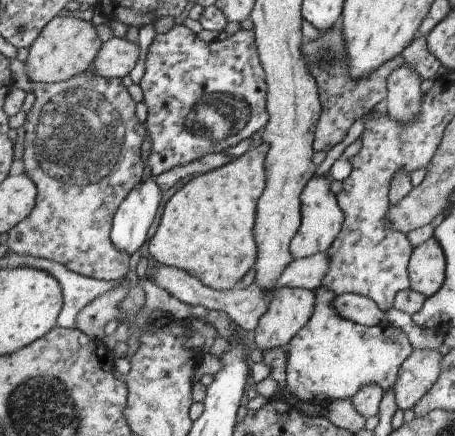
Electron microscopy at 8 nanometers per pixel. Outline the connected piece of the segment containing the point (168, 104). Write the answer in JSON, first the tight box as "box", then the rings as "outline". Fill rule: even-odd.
{"box":[138,24,268,176],"outline":[[[174,24],[166,33],[156,33],[144,61],[144,73],[138,85],[142,91],[142,103],[146,105],[145,133],[149,133],[150,151],[146,170],[159,176],[176,166],[194,162],[206,154],[224,152],[238,141],[252,135],[268,121],[265,108],[267,85],[264,71],[256,51],[254,32],[240,28],[234,35],[222,41],[204,43],[197,34],[182,24]]]}

